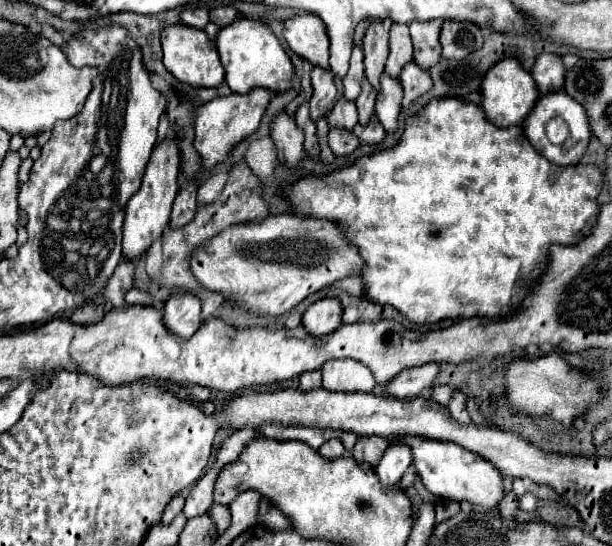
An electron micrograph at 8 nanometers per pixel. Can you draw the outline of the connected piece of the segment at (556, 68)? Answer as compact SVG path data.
M538 54L530 72L536 80L540 94L548 94L548 92L556 92L564 88L566 68L558 54Z

